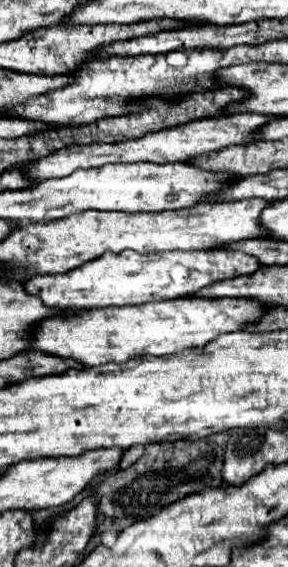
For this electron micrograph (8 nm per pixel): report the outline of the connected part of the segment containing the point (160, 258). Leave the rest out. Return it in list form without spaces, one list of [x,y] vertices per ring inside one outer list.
[[[126,250],[120,254],[106,252],[106,256],[100,256],[90,264],[82,264],[74,268],[74,272],[66,272],[62,276],[34,276],[34,280],[26,280],[24,288],[32,296],[38,296],[48,308],[92,310],[104,306],[130,306],[192,296],[216,280],[252,274],[258,270],[258,266],[258,260],[254,260],[254,256],[246,256],[244,252],[196,250],[140,254]]]

